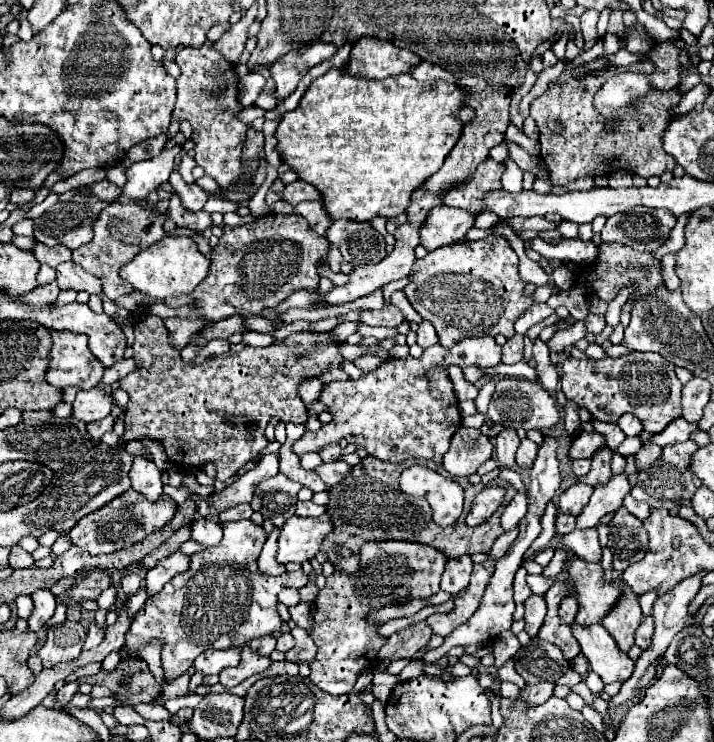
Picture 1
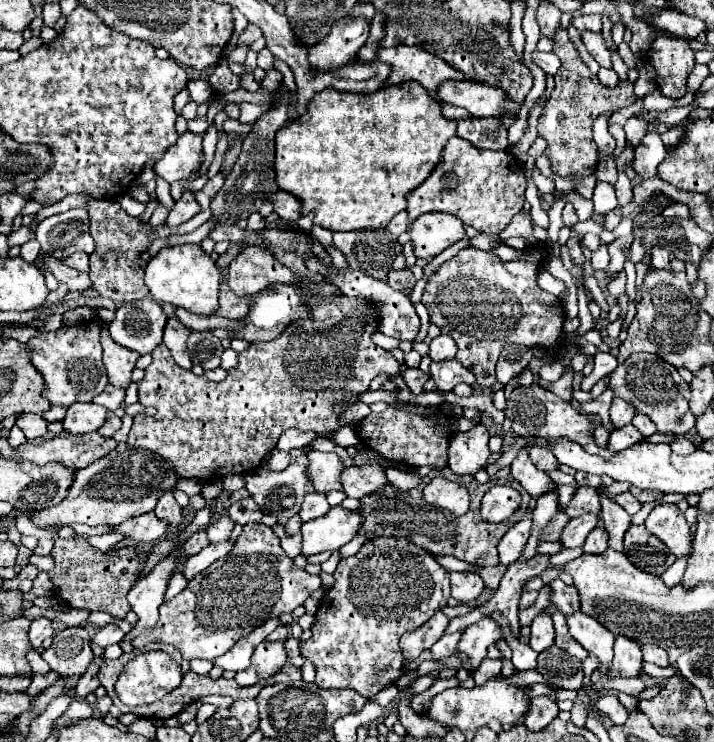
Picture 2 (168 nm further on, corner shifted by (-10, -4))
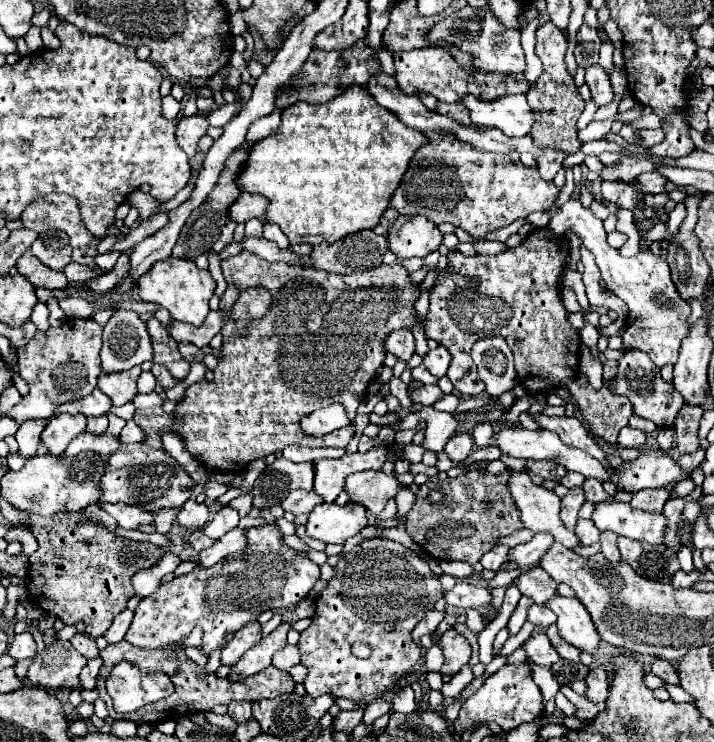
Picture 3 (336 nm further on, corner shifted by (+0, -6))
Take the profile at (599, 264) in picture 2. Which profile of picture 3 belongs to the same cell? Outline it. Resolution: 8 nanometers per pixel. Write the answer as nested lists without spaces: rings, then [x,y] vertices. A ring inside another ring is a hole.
[[[566,270],[566,272],[564,272],[562,286],[564,286],[564,288],[572,288],[572,290],[576,292],[576,296],[578,296],[578,304],[582,306],[582,310],[588,310],[588,308],[590,308],[590,302],[588,302],[588,298],[586,298],[584,284],[582,284],[582,274],[580,274],[580,272]]]

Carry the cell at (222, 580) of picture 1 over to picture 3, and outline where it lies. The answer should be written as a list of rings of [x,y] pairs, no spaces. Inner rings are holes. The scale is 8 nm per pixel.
[[[276,524],[250,528],[246,530],[246,536],[250,540],[246,552],[228,556],[210,568],[196,568],[190,574],[160,586],[152,596],[142,598],[126,640],[138,648],[160,648],[170,642],[186,640],[194,626],[202,626],[204,644],[200,650],[212,654],[228,632],[238,632],[244,624],[254,622],[260,612],[292,610],[306,598],[320,578],[320,566],[306,554],[288,548],[282,542],[282,532]]]

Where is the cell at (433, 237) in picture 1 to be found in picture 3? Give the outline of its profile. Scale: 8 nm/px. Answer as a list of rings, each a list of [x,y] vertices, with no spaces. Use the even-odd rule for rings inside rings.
[[[398,216],[386,234],[388,248],[398,260],[434,252],[442,244],[442,234],[436,224],[430,224],[424,216]]]

